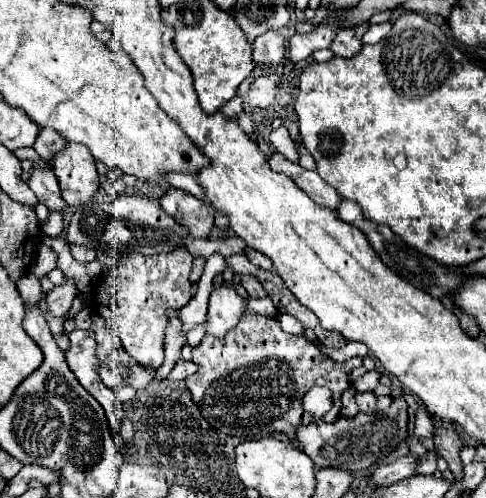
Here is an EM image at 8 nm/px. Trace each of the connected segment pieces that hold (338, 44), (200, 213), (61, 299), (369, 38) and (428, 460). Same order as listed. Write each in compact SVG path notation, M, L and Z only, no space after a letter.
M342 28L336 34L336 38L332 40L332 46L330 46L330 50L336 56L342 56L342 58L354 56L360 48L362 48L362 42L354 36L354 28Z
M170 188L162 198L160 206L166 214L170 214L176 222L188 228L192 238L208 238L214 228L214 208L200 202L192 194Z
M66 280L62 286L56 286L48 296L46 296L46 304L48 304L48 312L52 316L66 316L70 312L72 300L76 298L78 290L74 280Z
M390 22L370 26L370 28L368 28L368 32L364 34L362 42L364 42L364 44L376 44L378 40L382 40L382 38L384 38L384 36L390 32L390 28L392 28L392 24L390 24Z
M428 452L426 456L420 458L418 474L434 474L434 470L436 470L436 452Z

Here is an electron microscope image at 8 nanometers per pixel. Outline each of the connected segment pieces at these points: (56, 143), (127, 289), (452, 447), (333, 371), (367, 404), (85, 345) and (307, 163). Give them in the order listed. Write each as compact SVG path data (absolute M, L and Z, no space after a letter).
M42 130L32 148L38 152L38 156L44 156L46 152L62 150L64 144L66 144L66 140L62 140L62 136L58 136L56 130Z
M174 248L168 254L154 256L134 252L98 252L96 260L104 266L104 274L114 280L114 296L110 302L114 314L110 320L106 320L106 326L120 332L124 350L136 362L148 368L158 368L164 356L168 310L178 310L192 298L190 266L194 258L184 248Z
M436 422L434 424L434 444L436 452L448 462L448 468L454 472L454 476L462 474L462 462L460 462L460 450L462 450L462 440L454 432L452 424L446 422Z
M244 312L238 326L232 328L224 338L204 336L202 342L192 350L192 362L198 364L198 372L186 378L186 386L194 398L194 404L200 408L202 416L206 416L212 428L242 440L266 438L272 434L286 434L290 440L294 440L298 426L308 426L314 422L312 414L306 414L302 408L302 396L312 386L328 386L332 390L334 406L328 414L324 414L324 422L334 422L340 414L340 396L350 386L348 372L362 364L362 358L350 358L348 362L328 360L306 336L286 334L276 318Z
M358 392L356 402L360 412L374 412L376 410L376 394L374 392Z
M74 330L68 334L70 338L70 348L66 350L66 360L78 382L106 408L108 412L108 422L114 434L120 434L122 420L126 416L126 410L118 396L106 388L98 376L98 360L94 356L96 350L96 338L94 332L90 330Z
M298 140L296 144L298 144L298 154L300 154L300 162L298 162L298 164L300 164L302 168L306 168L306 170L316 170L316 162L314 162L314 158L304 150L302 142Z

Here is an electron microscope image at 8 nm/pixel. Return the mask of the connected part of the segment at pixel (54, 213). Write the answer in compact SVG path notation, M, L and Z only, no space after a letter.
M50 210L50 216L44 222L44 232L48 236L60 236L64 230L64 210Z

